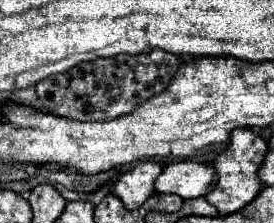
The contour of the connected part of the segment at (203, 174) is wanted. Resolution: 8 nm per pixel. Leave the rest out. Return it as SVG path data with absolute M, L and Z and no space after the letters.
M191 160L169 164L155 180L155 190L161 194L177 194L183 200L207 196L217 184L217 172L209 164Z

